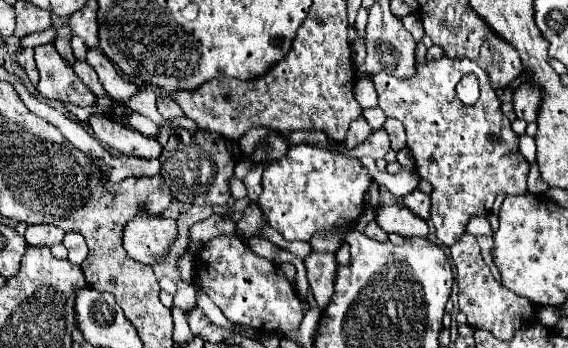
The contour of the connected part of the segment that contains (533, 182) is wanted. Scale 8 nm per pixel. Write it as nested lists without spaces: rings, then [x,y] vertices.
[[[533,163],[533,165],[531,165],[531,171],[529,171],[529,177],[527,177],[527,191],[533,193],[533,195],[541,195],[541,193],[545,193],[547,189],[549,189],[549,185],[541,179],[539,169],[537,169],[537,165]]]

